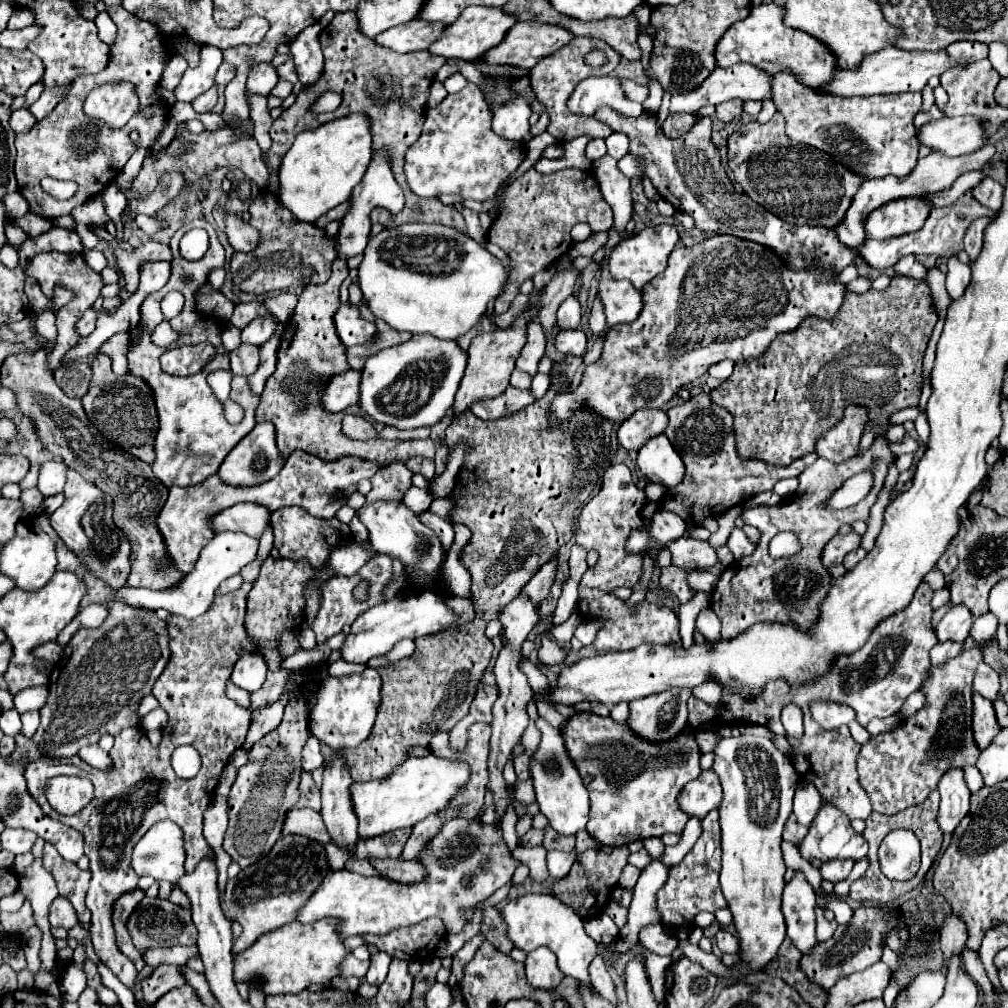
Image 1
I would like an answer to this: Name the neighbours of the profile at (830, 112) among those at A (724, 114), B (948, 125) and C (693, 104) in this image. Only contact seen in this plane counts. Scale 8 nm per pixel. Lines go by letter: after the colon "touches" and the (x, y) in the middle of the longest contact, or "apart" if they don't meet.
A: apart
B: touches (916, 137)
C: touches (772, 89)

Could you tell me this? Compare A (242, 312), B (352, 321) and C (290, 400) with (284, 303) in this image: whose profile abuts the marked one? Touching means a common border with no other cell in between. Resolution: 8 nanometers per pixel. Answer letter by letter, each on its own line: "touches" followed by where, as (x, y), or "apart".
A: touches (265, 308)
B: apart
C: touches (293, 312)

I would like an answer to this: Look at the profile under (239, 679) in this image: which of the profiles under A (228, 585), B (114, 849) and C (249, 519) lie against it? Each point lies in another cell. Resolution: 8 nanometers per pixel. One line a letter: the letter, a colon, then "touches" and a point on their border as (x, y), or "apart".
A: apart
B: touches (239, 658)
C: apart

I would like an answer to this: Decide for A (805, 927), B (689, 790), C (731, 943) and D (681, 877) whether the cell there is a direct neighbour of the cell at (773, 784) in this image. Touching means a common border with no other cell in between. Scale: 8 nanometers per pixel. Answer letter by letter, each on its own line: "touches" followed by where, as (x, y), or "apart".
A: touches (782, 912)
B: touches (719, 787)
C: touches (738, 943)
D: touches (721, 859)

